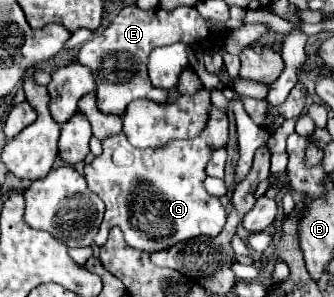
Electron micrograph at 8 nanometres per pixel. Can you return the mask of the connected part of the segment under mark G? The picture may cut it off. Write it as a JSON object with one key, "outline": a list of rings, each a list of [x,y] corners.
{"outline":[[[214,105],[208,107],[206,127],[196,139],[174,139],[160,149],[133,149],[123,132],[104,139],[102,155],[98,155],[92,163],[84,165],[84,173],[82,173],[88,189],[96,193],[106,205],[104,221],[94,237],[96,245],[102,246],[106,242],[112,227],[120,227],[126,243],[132,249],[144,253],[164,251],[176,245],[178,241],[188,241],[198,235],[208,235],[208,237],[218,235],[226,223],[226,211],[220,205],[218,197],[206,193],[202,179],[206,177],[204,167],[210,159],[212,147],[222,147],[224,143],[228,143],[228,113],[226,109]]]}

